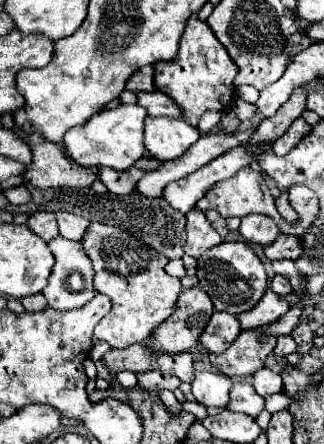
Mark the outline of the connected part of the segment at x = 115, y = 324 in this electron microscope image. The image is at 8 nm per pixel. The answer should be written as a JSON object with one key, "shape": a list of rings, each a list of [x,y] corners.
{"shape":[[[104,223],[88,225],[82,247],[94,267],[94,289],[108,295],[112,301],[112,311],[94,327],[94,337],[118,349],[146,341],[152,331],[174,313],[182,289],[180,279],[164,271],[168,259],[152,251],[146,243],[140,243],[140,239],[128,231]]]}

